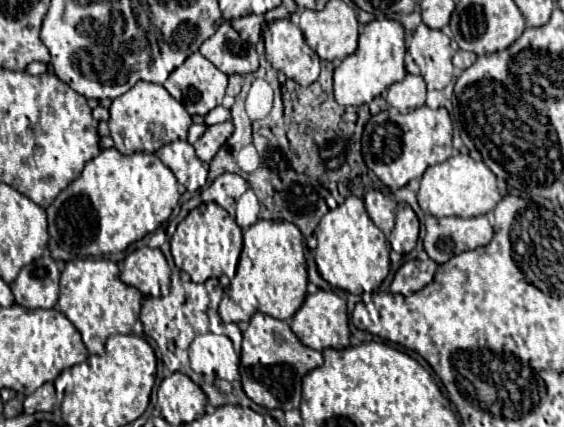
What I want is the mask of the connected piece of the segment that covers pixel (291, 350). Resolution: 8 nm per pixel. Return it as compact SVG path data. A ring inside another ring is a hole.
M254 313L250 319L250 327L244 331L242 339L242 357L240 357L240 379L244 393L256 403L266 409L298 409L300 405L300 383L302 377L320 367L322 353L316 349L306 347L300 339L292 333L286 321L274 319L266 313ZM276 335L282 335L286 343L278 345L274 341Z

